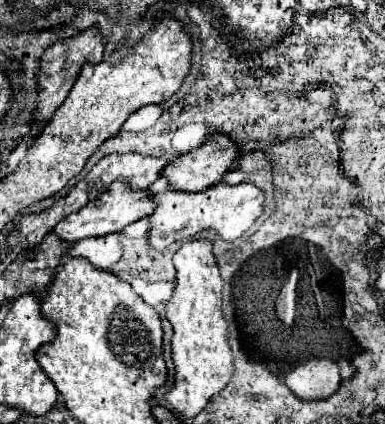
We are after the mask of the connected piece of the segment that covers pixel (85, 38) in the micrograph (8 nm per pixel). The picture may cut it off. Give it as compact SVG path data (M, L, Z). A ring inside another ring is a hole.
M94 27L50 45L42 55L42 67L38 71L38 109L34 111L34 119L48 123L56 107L62 105L62 101L68 97L68 91L72 89L76 77L80 75L80 69L86 63L100 63L102 55L104 55L104 39Z

